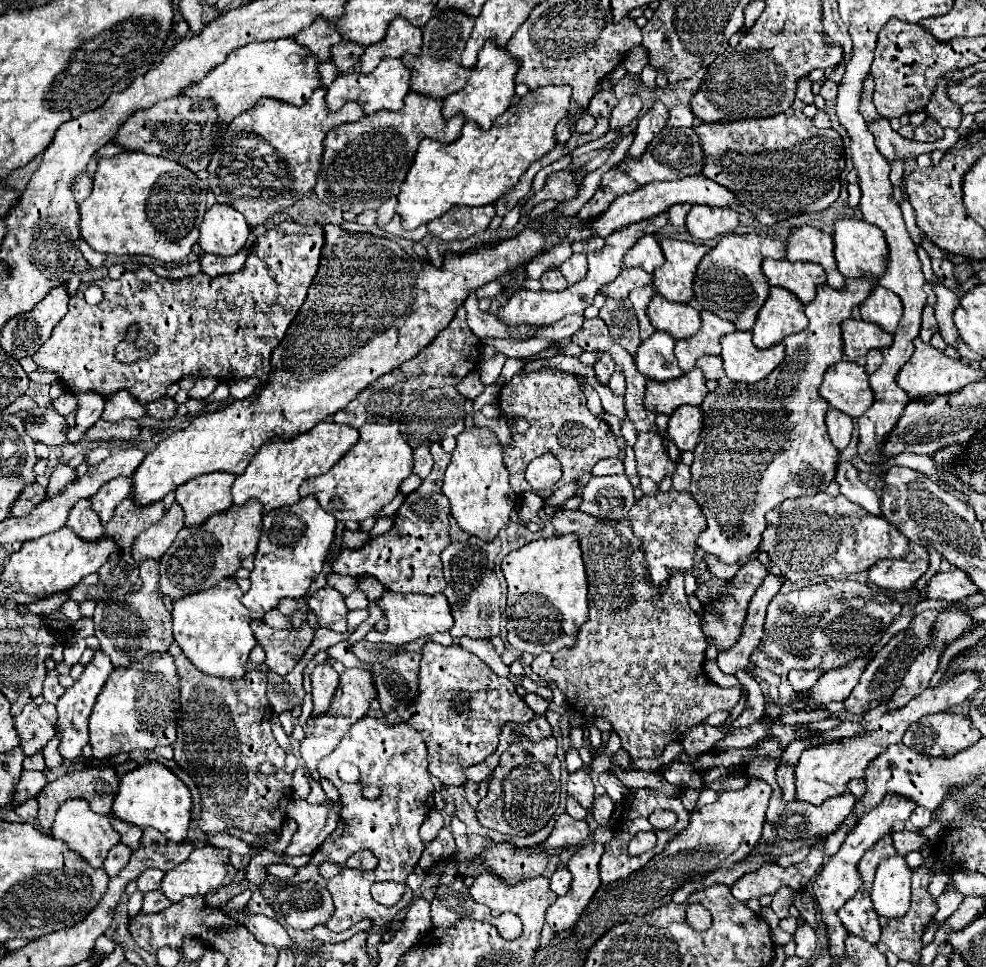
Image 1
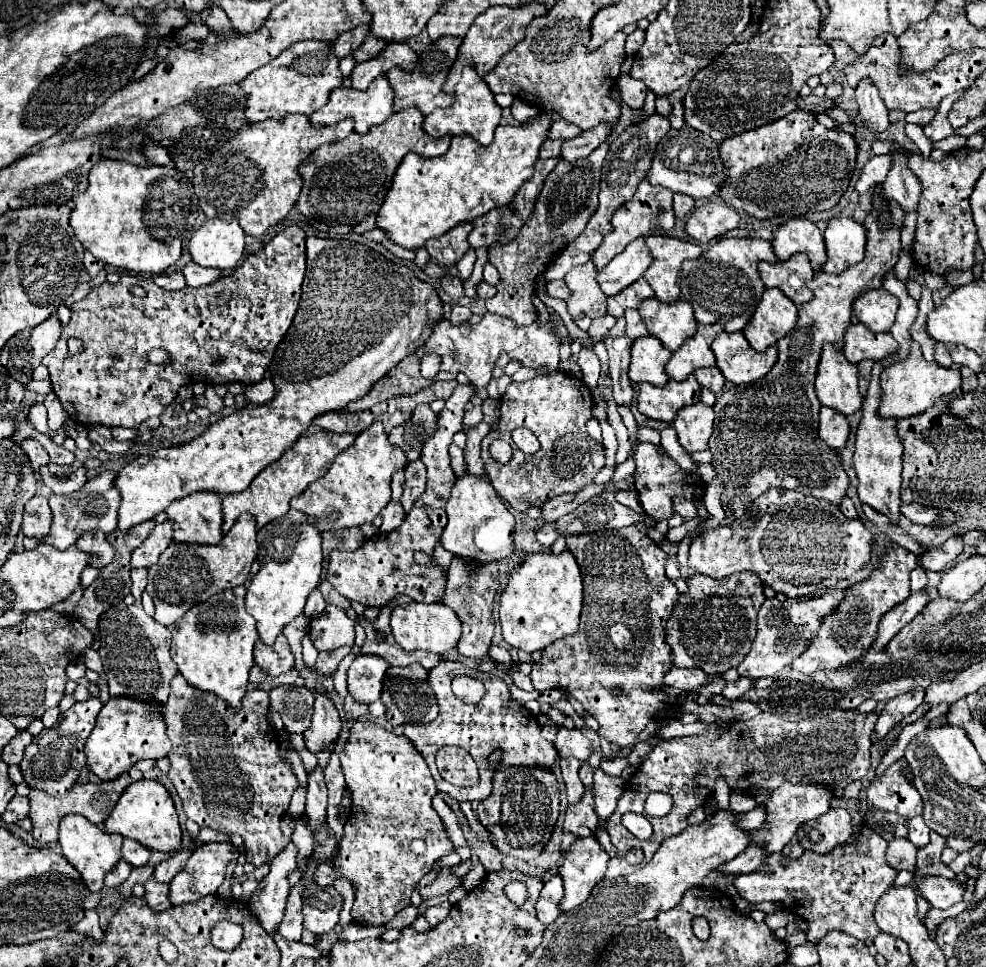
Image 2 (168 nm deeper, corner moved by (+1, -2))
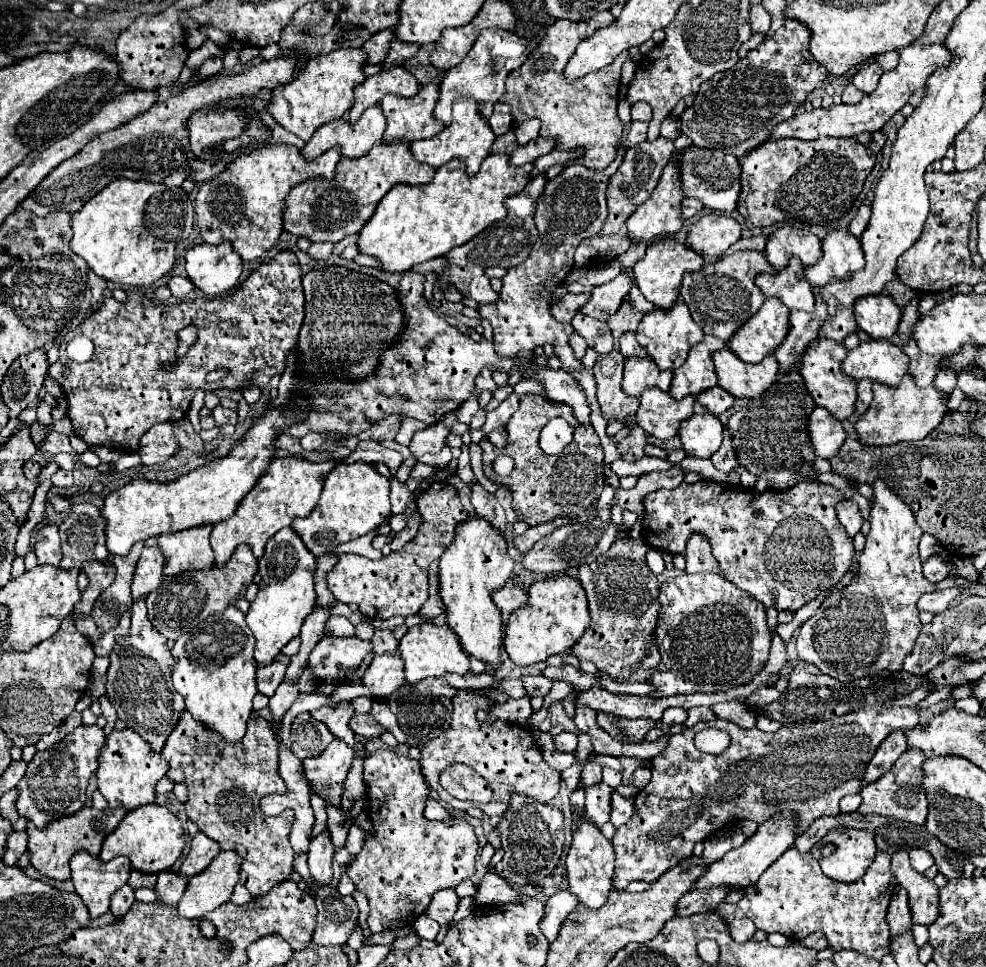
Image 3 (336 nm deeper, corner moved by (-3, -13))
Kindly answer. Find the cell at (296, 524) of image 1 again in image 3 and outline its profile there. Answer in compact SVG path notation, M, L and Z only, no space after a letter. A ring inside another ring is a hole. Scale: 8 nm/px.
M282 528L268 540L264 556L258 560L258 572L262 576L260 590L250 602L246 624L256 638L254 660L258 666L270 664L278 652L300 634L302 620L312 612L314 606L314 566L316 558L306 550L304 542L292 528Z

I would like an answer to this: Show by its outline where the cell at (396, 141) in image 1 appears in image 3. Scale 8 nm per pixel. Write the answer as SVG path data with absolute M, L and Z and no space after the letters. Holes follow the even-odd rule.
M378 142L362 158L356 158L356 160L342 158L336 166L334 180L314 178L314 180L308 180L308 182L292 188L290 196L286 196L286 212L282 212L282 228L284 228L284 232L290 232L294 236L308 238L310 242L340 242L344 236L360 232L362 224L370 220L378 202L392 190L392 186L396 186L396 184L420 186L420 184L428 184L432 178L434 178L434 168L430 168L426 164L418 164L414 160L414 156L410 154L410 144L406 144L406 142Z

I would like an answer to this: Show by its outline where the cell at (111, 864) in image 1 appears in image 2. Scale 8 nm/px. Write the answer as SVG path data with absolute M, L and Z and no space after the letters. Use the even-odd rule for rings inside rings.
M118 861L118 865L106 875L106 881L104 881L104 885L106 887L116 887L116 885L120 885L120 883L124 883L126 879L128 879L128 875L130 875L130 871L132 871L132 865L126 865L126 861Z

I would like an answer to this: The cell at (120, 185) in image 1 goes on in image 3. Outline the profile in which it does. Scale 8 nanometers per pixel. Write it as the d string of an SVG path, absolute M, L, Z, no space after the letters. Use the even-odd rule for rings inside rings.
M114 180L104 190L100 190L98 196L90 198L90 202L86 202L80 212L72 214L70 226L74 232L70 240L72 252L84 258L94 274L114 284L142 288L154 284L172 270L176 260L176 244L186 240L194 228L194 204L180 186L150 184L146 180Z

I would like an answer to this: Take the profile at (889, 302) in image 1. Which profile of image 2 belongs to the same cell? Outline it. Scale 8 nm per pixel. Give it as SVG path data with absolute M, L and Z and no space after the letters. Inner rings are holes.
M886 289L866 291L854 301L854 315L864 323L870 331L888 331L894 325L894 317L898 311L898 299Z

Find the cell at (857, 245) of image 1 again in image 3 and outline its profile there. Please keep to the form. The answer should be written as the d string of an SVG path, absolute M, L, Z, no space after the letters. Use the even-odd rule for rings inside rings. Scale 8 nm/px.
M830 232L822 240L822 258L804 268L810 286L820 288L834 280L846 280L864 268L864 252L860 240L850 232Z

